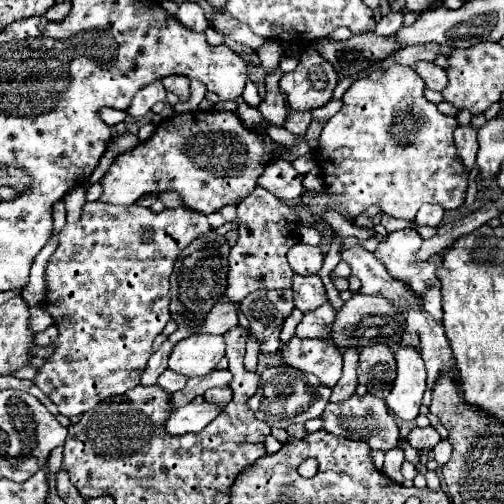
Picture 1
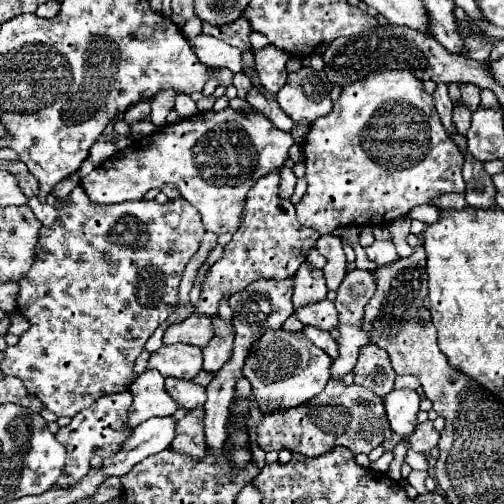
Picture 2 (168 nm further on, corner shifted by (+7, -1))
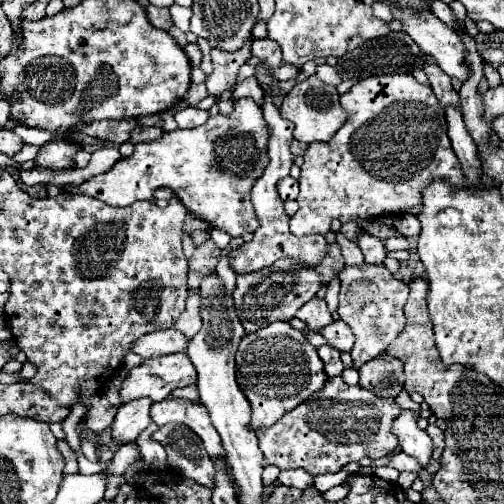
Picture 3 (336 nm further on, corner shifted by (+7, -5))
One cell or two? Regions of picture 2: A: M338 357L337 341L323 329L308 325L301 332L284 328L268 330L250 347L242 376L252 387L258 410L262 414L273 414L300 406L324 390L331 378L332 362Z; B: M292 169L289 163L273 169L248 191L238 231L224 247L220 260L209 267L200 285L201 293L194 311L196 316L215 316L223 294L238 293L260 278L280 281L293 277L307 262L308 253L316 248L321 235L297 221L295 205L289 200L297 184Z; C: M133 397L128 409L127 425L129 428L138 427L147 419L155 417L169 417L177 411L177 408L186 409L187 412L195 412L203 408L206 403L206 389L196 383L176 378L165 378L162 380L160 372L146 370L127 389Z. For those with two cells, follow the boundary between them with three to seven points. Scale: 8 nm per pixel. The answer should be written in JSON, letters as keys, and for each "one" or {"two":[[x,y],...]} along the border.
{"A":{"two":[[300,332],[317,346],[333,359]]},"B":{"two":[[281,168],[278,193],[288,200]]},"C":{"two":[[163,380],[168,396],[177,407]]}}

